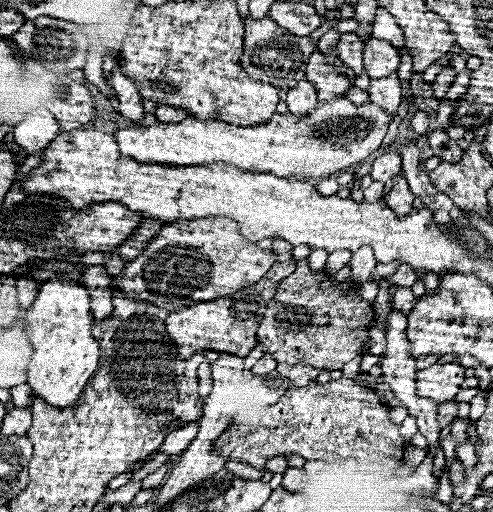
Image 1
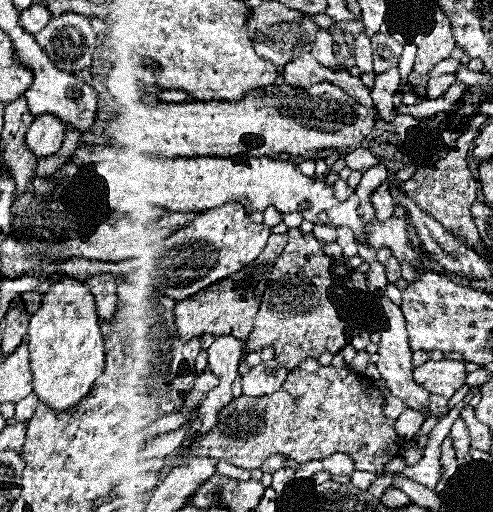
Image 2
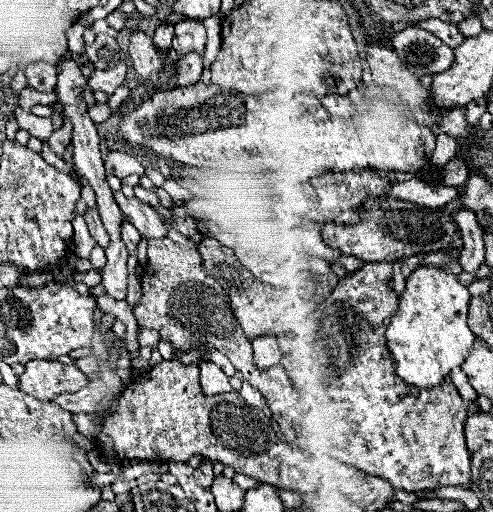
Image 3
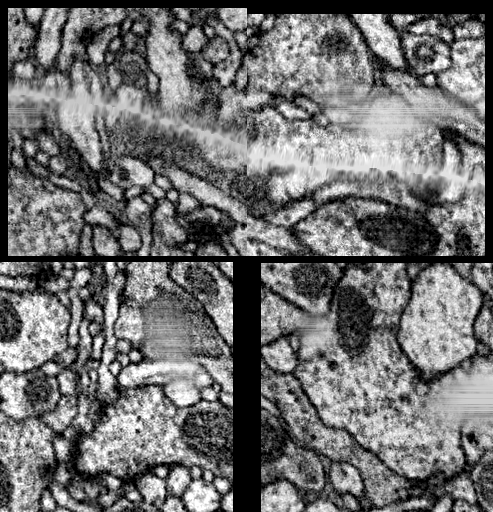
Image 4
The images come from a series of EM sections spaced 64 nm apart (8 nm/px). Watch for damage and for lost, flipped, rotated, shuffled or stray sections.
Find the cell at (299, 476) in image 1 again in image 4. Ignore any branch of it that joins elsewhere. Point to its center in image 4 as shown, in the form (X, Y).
(178, 478)

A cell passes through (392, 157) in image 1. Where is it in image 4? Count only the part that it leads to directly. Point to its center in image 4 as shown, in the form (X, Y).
(127, 171)

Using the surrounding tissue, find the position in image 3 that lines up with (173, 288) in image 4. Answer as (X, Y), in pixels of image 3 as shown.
(195, 277)

